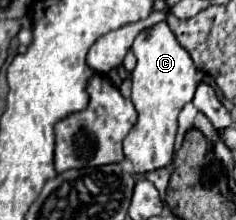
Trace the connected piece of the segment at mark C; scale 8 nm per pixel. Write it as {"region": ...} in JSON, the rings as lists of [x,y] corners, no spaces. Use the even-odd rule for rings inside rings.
{"region":[[[159,22],[153,28],[143,30],[135,38],[131,50],[137,56],[137,66],[131,72],[131,100],[139,118],[135,128],[127,134],[123,142],[123,154],[125,160],[133,164],[131,168],[135,174],[147,174],[157,168],[165,168],[173,162],[177,140],[177,116],[181,108],[193,100],[199,82],[199,70],[193,64],[189,52],[177,42],[167,22]]]}

